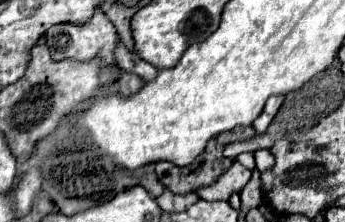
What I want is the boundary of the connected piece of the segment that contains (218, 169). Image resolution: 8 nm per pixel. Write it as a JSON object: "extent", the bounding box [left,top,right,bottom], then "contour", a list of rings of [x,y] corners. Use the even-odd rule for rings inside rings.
{"extent":[156,146,232,194],"contour":[[[206,146],[206,152],[202,152],[202,154],[208,154],[208,156],[198,156],[198,160],[194,160],[194,164],[188,164],[182,168],[174,166],[170,162],[158,162],[156,164],[158,180],[172,194],[194,192],[206,184],[216,182],[232,166],[232,160],[226,158],[222,152],[224,152],[224,148],[212,152]]]}

